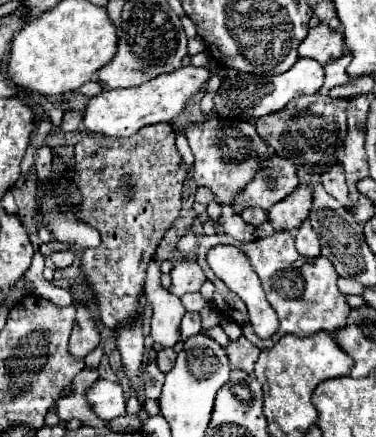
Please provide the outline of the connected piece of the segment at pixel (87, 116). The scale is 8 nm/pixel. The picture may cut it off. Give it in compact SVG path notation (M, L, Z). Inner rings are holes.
M190 64L134 88L104 90L98 96L90 98L88 108L84 112L84 126L92 134L122 138L122 136L132 136L140 128L156 122L172 122L174 118L180 116L180 112L186 108L192 96L200 92L200 88L208 82L208 78L210 78L210 70L196 68Z

